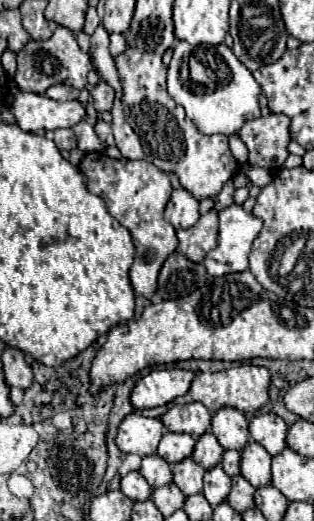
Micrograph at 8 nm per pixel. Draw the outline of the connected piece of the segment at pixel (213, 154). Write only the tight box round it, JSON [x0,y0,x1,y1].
[115,49,239,199]

